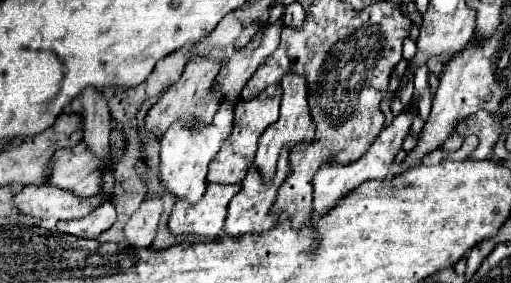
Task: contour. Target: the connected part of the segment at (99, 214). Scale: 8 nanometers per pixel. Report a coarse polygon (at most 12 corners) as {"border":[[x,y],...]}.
{"border":[[103,202],[91,214],[57,222],[59,232],[97,238],[115,222],[115,206]]}

